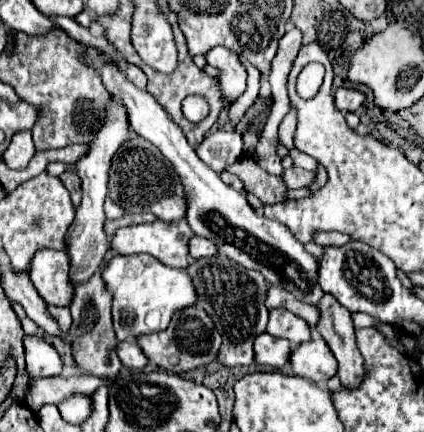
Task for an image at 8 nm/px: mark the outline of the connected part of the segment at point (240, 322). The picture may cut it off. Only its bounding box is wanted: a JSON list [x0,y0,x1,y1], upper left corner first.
[185,252,269,368]

